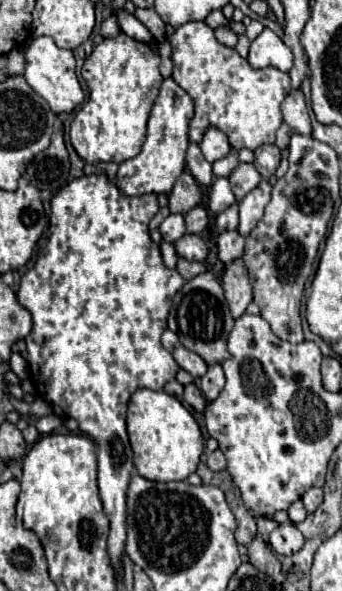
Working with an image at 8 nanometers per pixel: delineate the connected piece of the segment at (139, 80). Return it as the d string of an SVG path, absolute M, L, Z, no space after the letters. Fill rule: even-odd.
M117 33L115 37L103 39L103 43L93 49L81 75L89 87L89 101L81 107L71 123L71 145L75 147L77 155L87 163L123 163L135 157L145 141L147 119L163 81L159 73L159 55L149 43Z

